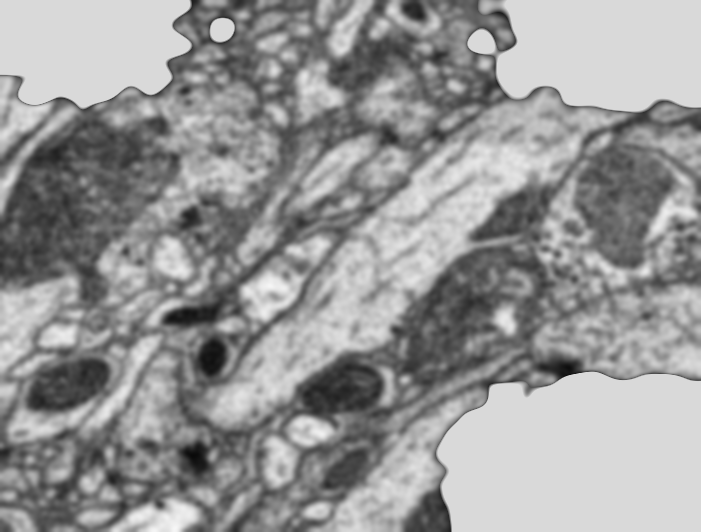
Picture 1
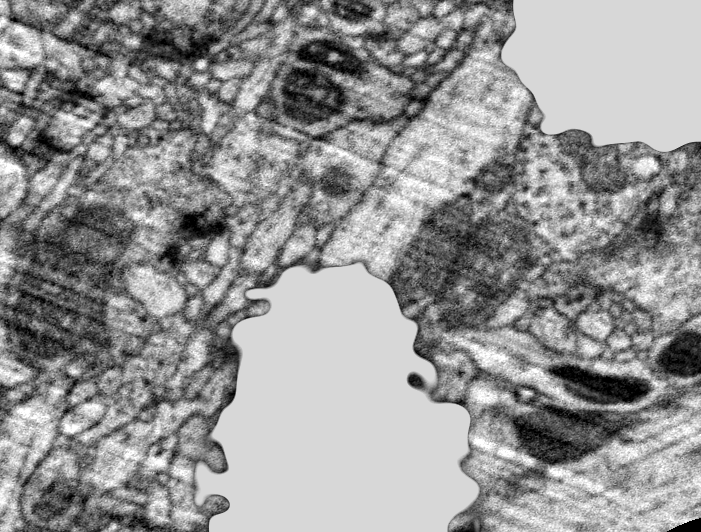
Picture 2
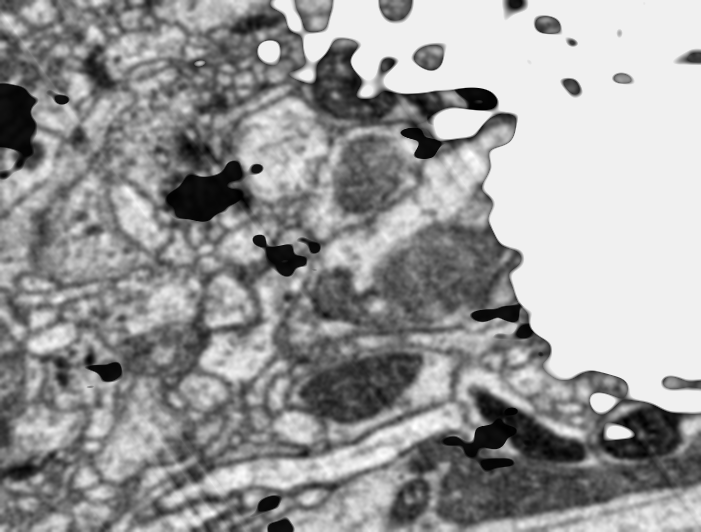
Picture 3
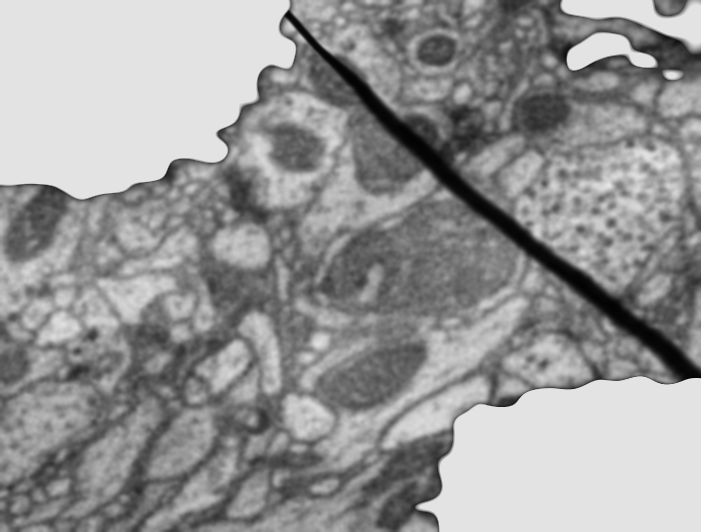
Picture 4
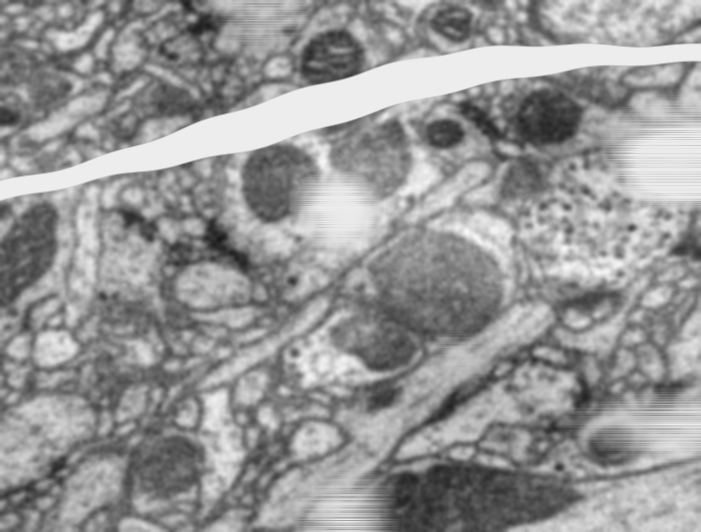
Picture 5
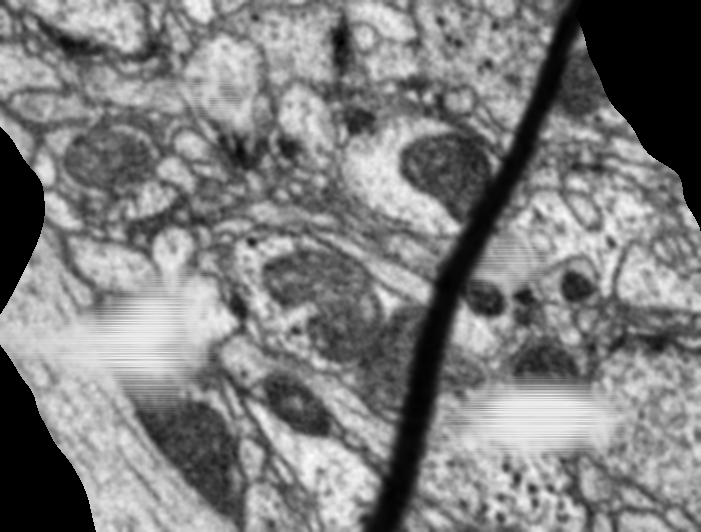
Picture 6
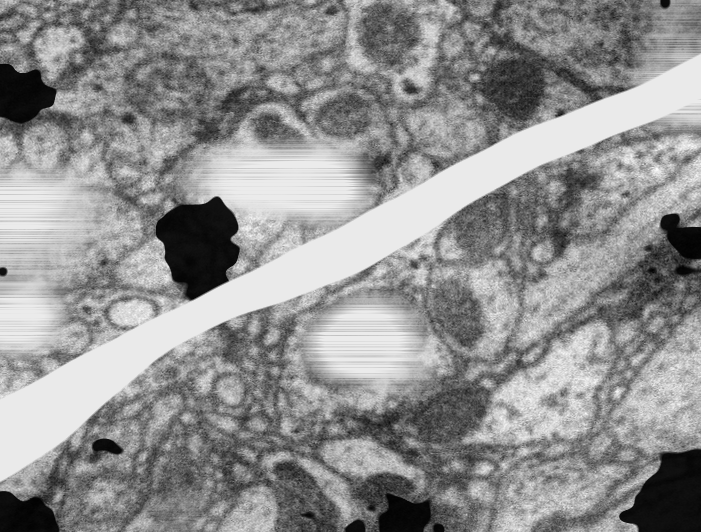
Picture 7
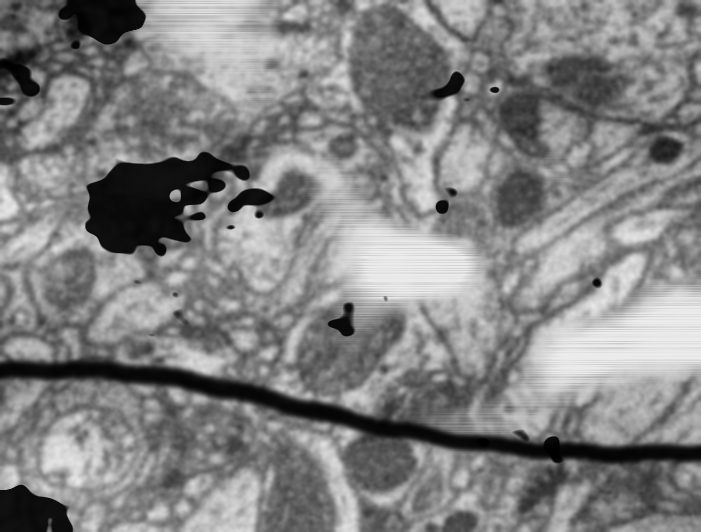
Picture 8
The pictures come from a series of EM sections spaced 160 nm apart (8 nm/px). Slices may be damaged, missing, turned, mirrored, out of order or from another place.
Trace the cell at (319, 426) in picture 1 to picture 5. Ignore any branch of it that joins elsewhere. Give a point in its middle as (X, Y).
(312, 440)

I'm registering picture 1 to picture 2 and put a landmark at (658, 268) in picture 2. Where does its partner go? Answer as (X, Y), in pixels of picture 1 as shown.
(646, 351)

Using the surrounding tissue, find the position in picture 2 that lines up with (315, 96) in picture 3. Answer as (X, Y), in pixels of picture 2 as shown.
(271, 112)

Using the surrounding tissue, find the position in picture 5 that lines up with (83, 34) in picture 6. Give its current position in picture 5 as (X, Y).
(37, 454)

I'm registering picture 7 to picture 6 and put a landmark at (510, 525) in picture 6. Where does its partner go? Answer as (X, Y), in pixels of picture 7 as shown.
(672, 203)

